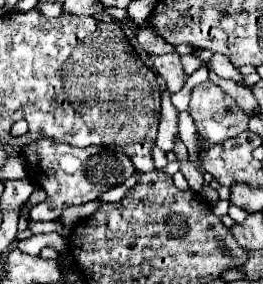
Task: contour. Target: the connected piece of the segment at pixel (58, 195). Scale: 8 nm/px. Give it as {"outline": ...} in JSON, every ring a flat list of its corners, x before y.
{"outline":[[33,142,23,148,23,154,27,166,35,170,33,174,35,184,43,188,47,194,45,204,37,204,31,208,31,220,57,220,65,208,85,204,89,200,97,200,109,188,123,184,135,172,135,166,129,160,129,156,107,146,75,148,67,144]]}

